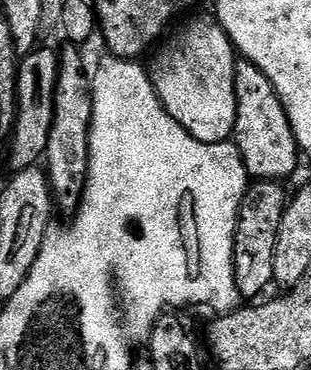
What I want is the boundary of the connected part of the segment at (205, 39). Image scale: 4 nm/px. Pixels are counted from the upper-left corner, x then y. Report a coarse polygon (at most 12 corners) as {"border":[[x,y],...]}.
{"border":[[192,20],[150,64],[162,106],[198,142],[236,130],[238,53]]}

